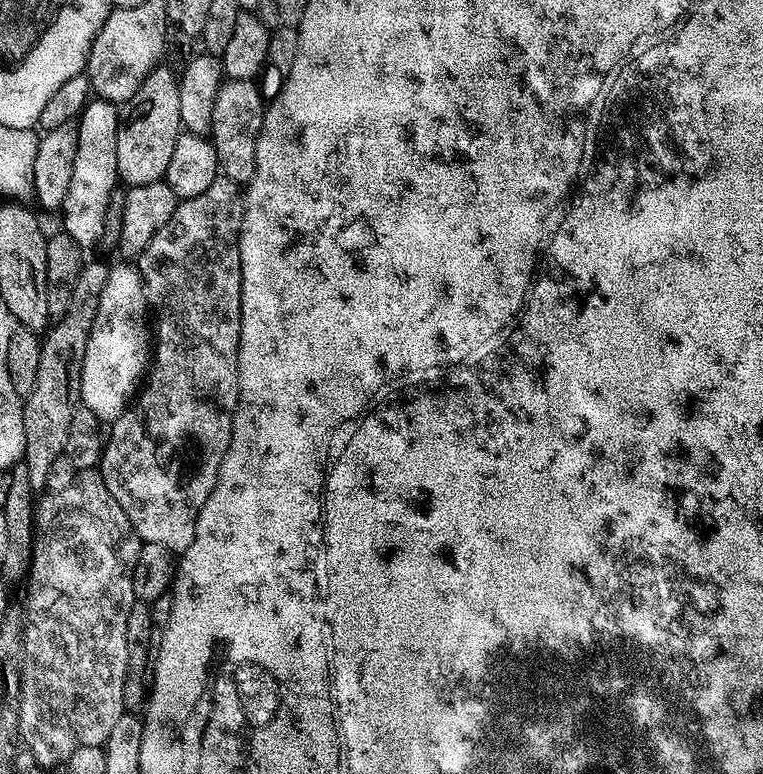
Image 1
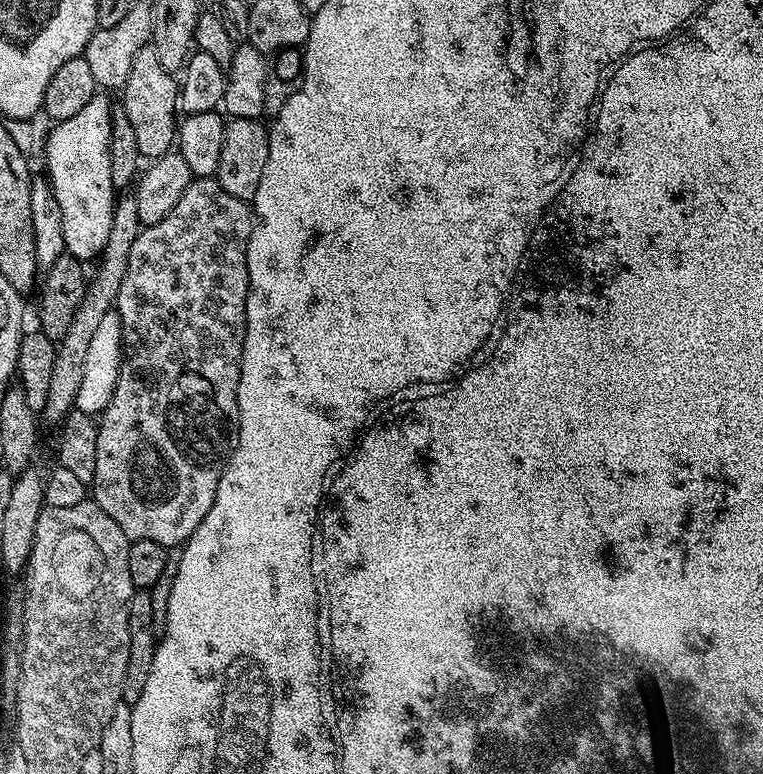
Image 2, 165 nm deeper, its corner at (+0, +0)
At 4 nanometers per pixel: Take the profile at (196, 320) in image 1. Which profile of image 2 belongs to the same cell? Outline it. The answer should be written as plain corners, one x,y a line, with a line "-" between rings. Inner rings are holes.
194,178
186,186
182,198
178,198
174,210
170,210
170,214
166,214
162,222
141,227
134,246
130,246
130,262
126,262
126,274
122,278
122,286
118,290
114,305
114,310
122,322
124,357
118,374
118,386
114,386
114,394
106,410
98,416
98,462
94,466
94,478
90,485
91,499
99,508
106,510
106,514
110,514
110,518
114,518
118,526
122,526
129,541
149,540
169,549
189,540
194,530
198,530
202,518
206,518
216,497
224,467
232,457
232,451
236,449
236,439
240,433
238,382
248,297
248,239
252,237
253,223
254,212
249,201
234,198
234,194
226,194
226,190
222,190
222,186
214,178

